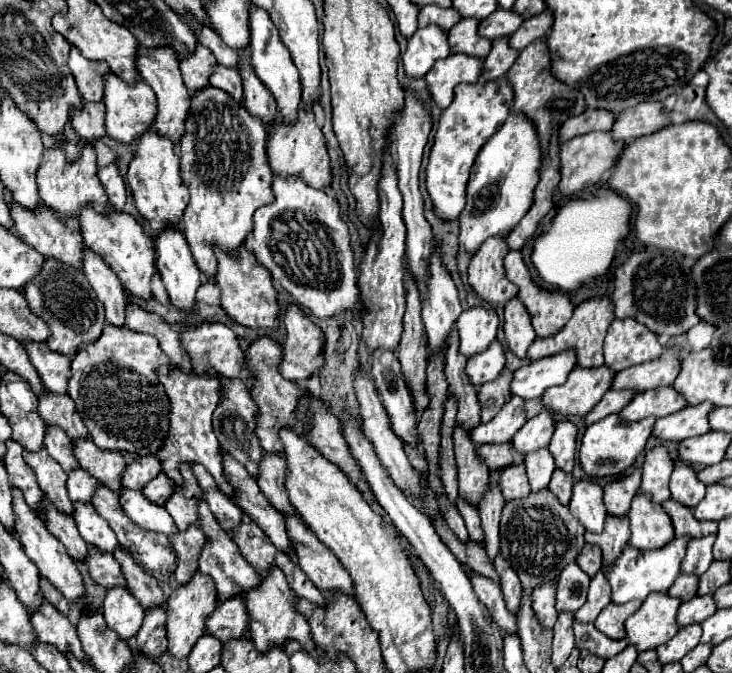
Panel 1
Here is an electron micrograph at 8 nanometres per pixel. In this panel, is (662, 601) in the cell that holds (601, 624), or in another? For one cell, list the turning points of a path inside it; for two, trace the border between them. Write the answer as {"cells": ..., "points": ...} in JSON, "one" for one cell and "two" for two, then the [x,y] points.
{"cells":"two","points":[[626,638],[626,620],[638,611],[642,601]]}

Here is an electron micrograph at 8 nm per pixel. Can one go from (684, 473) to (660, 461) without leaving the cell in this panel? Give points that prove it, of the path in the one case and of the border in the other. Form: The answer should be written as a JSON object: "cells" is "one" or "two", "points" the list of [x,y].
{"cells":"two","points":[[671,497],[669,481],[671,475],[673,474],[675,463]]}

